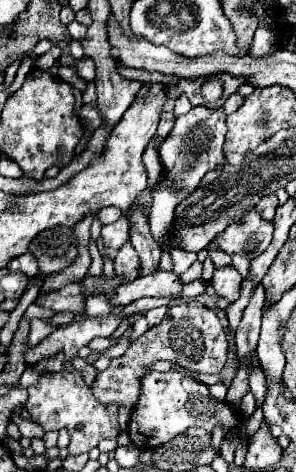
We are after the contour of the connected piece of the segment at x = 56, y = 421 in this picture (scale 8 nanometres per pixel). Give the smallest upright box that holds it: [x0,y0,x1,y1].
[26,370,120,454]

